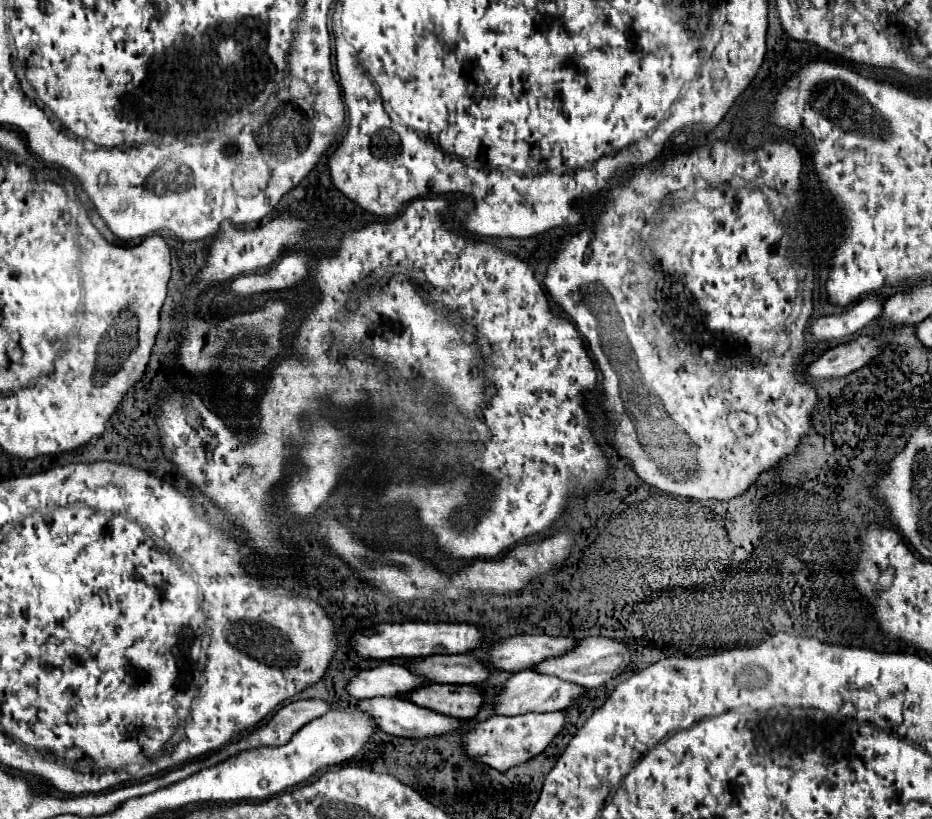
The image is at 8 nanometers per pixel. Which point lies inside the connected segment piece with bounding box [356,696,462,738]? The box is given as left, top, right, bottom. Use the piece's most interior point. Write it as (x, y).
(399, 717)

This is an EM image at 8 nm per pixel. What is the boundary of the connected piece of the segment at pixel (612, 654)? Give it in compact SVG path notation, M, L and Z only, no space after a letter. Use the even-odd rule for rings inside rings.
M584 638L572 650L536 664L534 672L550 674L560 680L580 684L584 688L598 688L598 686L606 684L610 678L620 676L628 668L628 664L630 664L630 652L626 650L624 644L620 644L616 640L608 640L608 638Z

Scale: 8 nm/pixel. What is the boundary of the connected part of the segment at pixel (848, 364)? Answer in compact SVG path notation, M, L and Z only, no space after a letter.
M860 336L850 344L836 346L824 352L818 360L814 360L806 368L806 374L810 378L826 378L826 380L848 376L856 368L862 368L876 352L880 352L880 348L882 348L882 340Z

